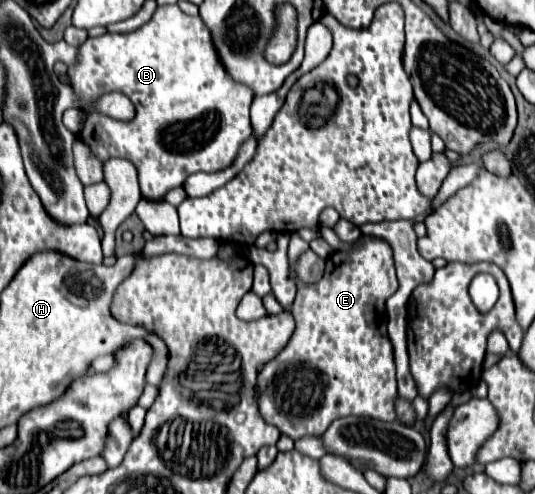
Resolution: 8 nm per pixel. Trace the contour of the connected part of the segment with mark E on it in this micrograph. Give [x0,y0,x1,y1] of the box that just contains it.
[258,235,398,439]

